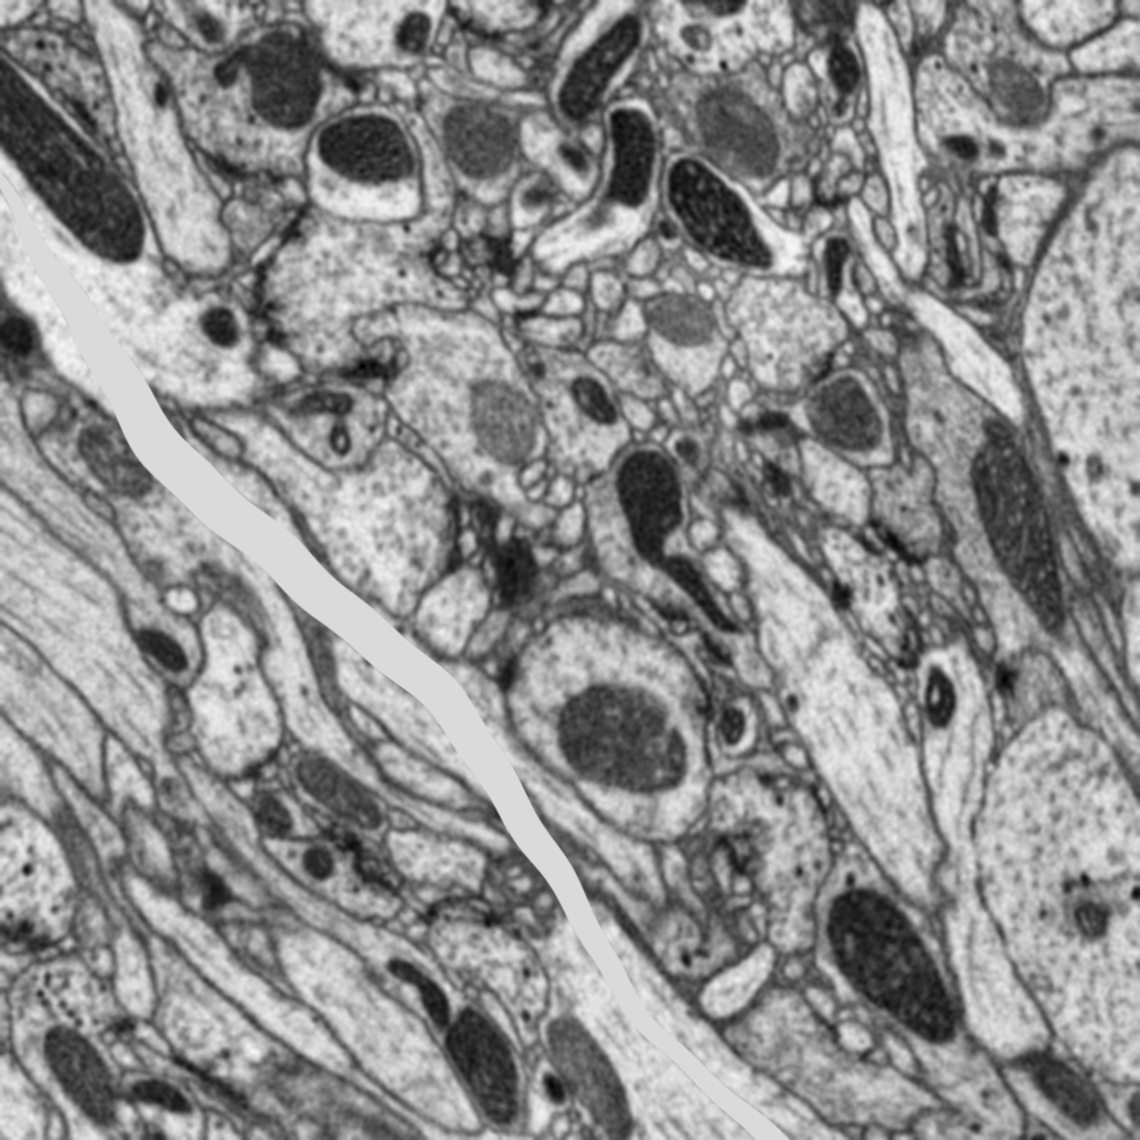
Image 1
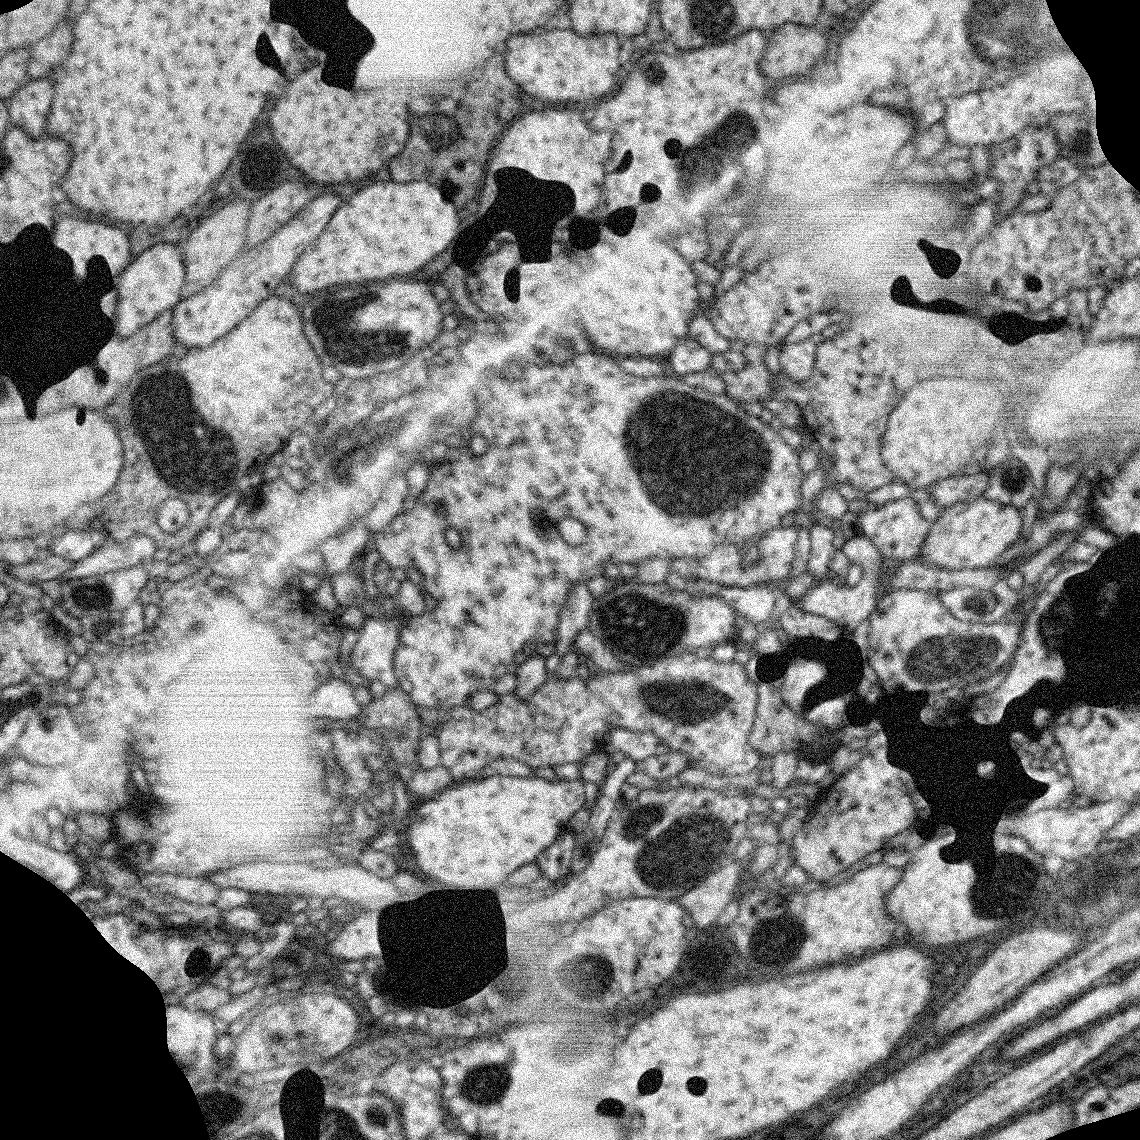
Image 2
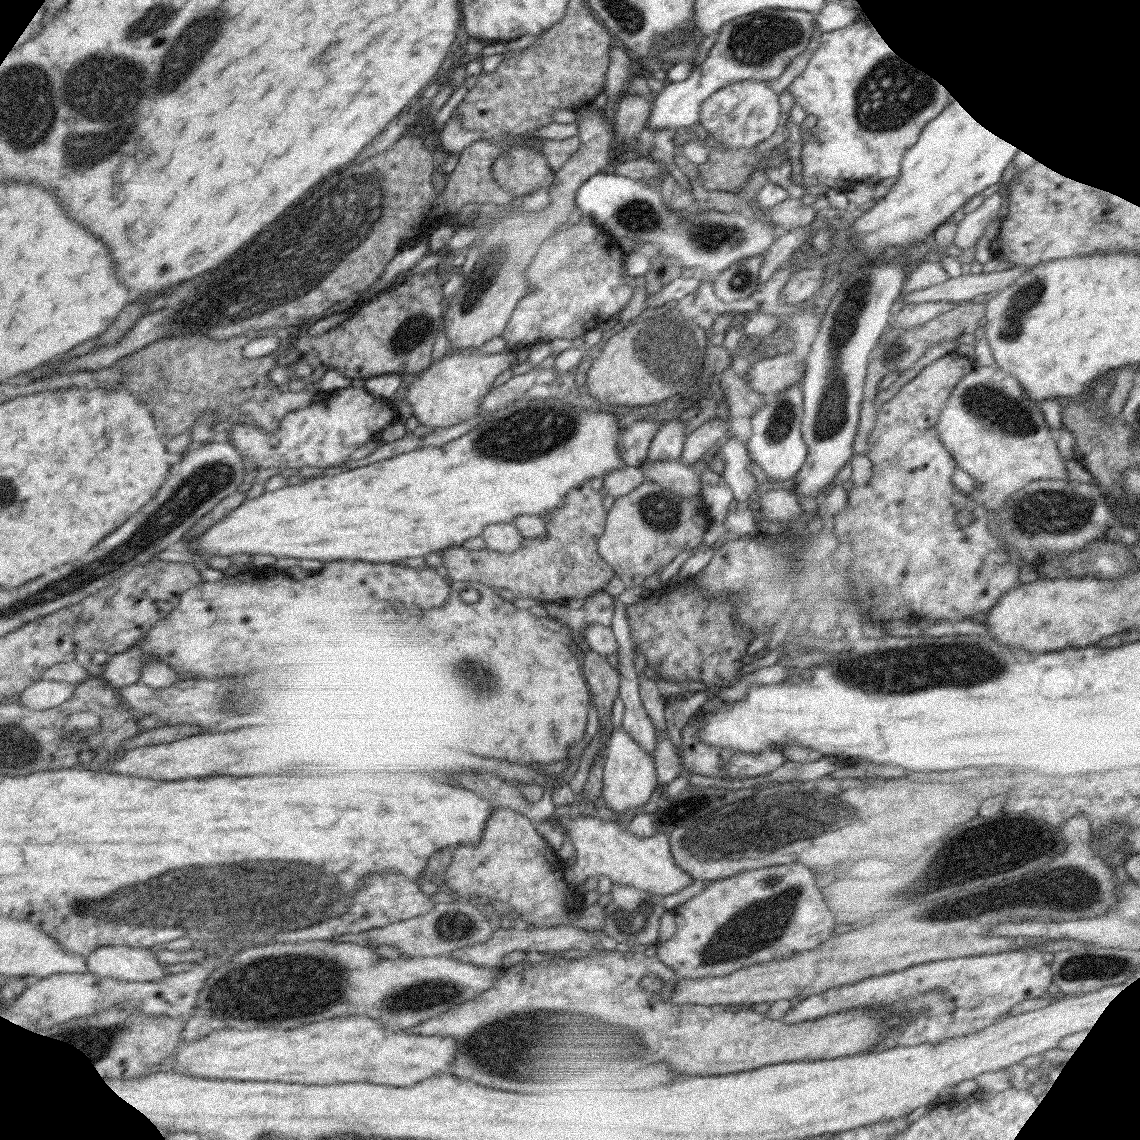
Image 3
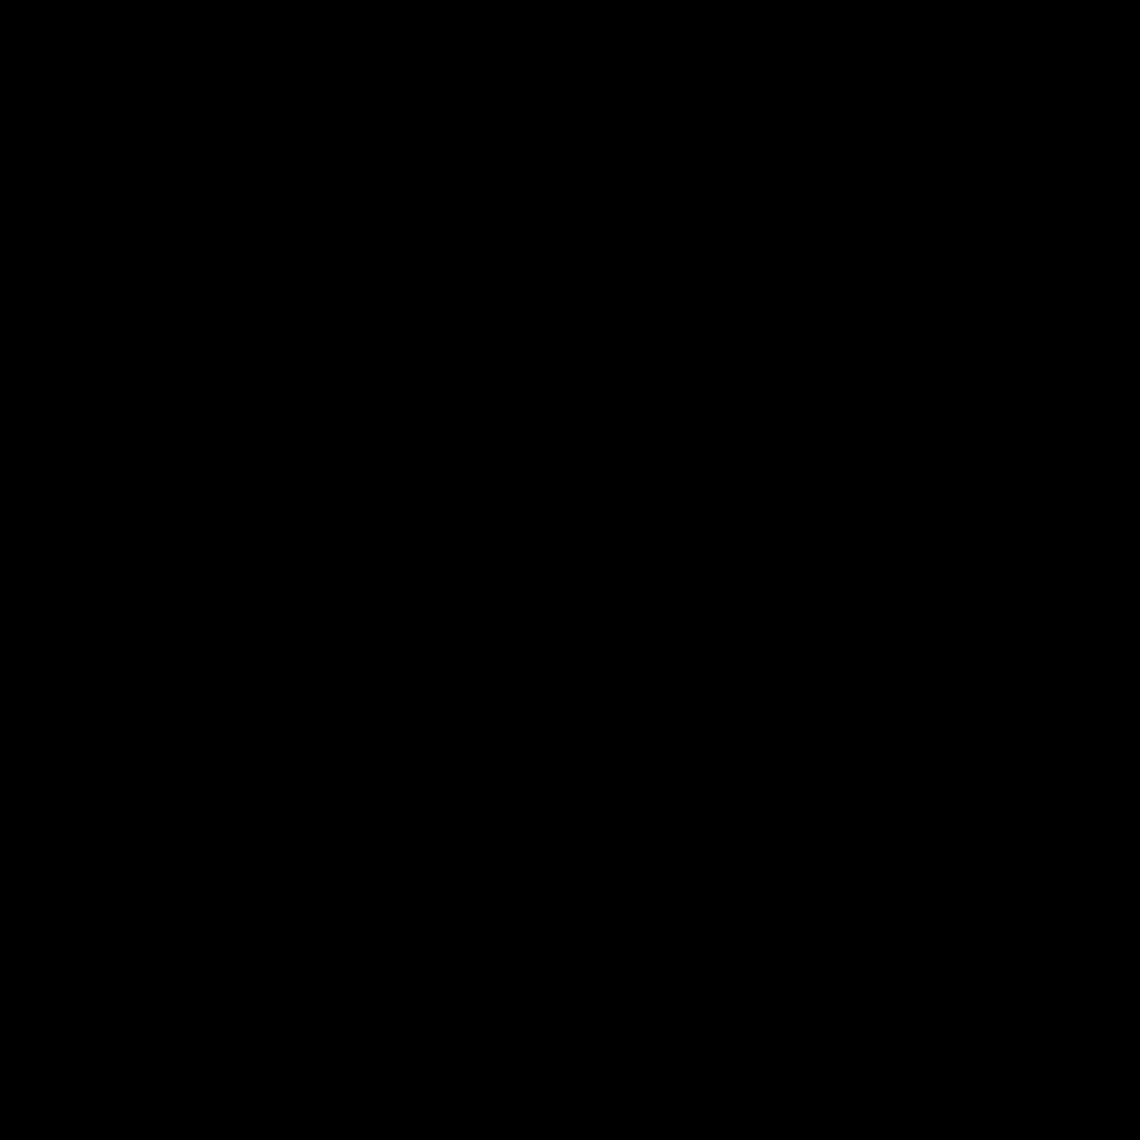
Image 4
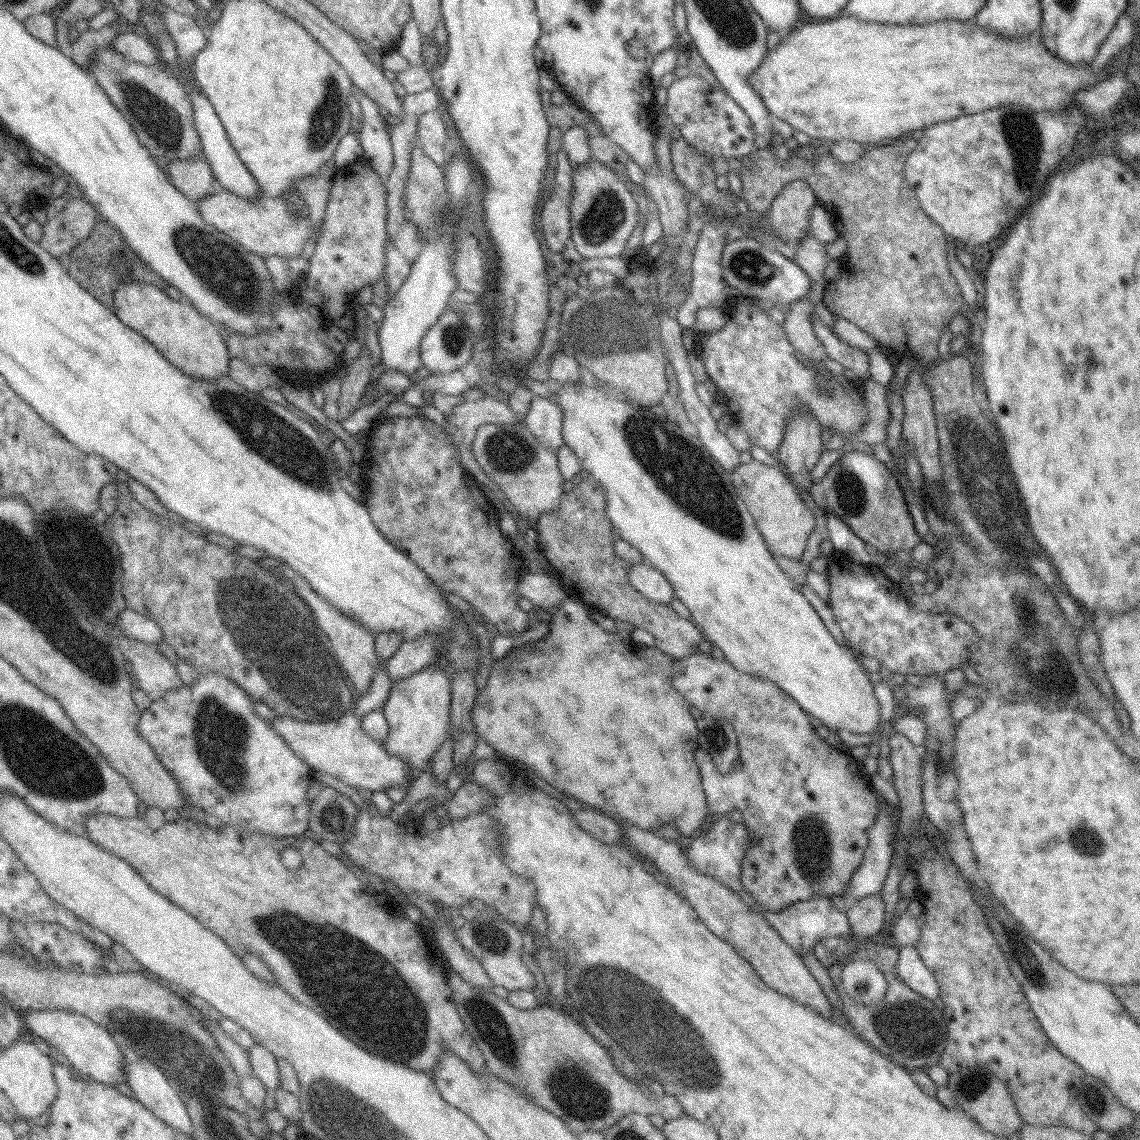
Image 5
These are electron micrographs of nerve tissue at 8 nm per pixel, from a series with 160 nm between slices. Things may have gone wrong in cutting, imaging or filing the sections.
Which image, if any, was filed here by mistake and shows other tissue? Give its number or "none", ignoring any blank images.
2

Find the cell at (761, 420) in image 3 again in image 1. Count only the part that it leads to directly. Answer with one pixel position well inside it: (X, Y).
(620, 214)

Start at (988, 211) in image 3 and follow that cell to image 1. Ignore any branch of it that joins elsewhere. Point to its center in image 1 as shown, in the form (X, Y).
(490, 65)

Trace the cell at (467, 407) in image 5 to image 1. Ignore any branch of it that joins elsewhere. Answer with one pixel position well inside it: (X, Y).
(639, 416)

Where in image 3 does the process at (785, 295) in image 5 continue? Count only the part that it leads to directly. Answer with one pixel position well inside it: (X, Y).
(715, 241)

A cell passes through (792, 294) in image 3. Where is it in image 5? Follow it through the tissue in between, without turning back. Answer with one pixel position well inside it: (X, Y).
(556, 221)

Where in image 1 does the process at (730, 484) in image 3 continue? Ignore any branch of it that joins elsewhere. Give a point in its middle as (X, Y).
(567, 302)

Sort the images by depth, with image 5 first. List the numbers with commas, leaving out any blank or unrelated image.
5, 3, 1

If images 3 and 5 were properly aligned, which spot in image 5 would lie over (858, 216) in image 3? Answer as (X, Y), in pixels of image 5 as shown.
(536, 106)

